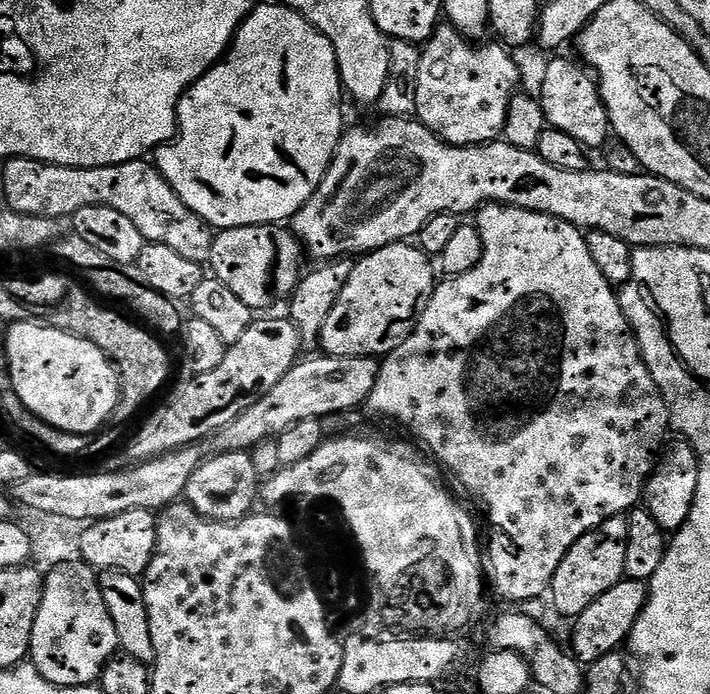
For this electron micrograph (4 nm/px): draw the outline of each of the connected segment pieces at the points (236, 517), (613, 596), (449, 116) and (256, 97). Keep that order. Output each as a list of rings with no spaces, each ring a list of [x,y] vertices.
[[[251,451],[217,452],[205,458],[190,478],[186,502],[203,520],[214,524],[237,524],[246,519],[258,504],[258,477]]]
[[[623,579],[618,586],[606,590],[602,598],[590,602],[582,614],[575,617],[572,628],[572,645],[570,651],[581,664],[587,666],[606,658],[606,654],[617,651],[627,641],[634,630],[634,622],[642,614],[648,601],[648,586],[643,580]]]
[[[444,22],[423,45],[420,53],[415,119],[441,140],[456,144],[459,148],[493,143],[503,133],[508,107],[519,89],[516,87],[520,84],[520,68],[512,61],[513,53],[499,42],[488,43],[467,40],[455,26]]]
[[[282,2],[276,4],[257,3],[256,9],[240,24],[236,37],[223,60],[215,64],[198,82],[194,82],[184,92],[179,106],[176,107],[176,123],[178,131],[174,139],[161,144],[154,153],[154,163],[159,172],[170,182],[172,189],[186,202],[194,214],[198,214],[213,229],[237,228],[238,226],[254,226],[255,224],[283,225],[306,202],[322,182],[323,175],[332,164],[335,148],[339,146],[340,137],[346,131],[344,124],[344,100],[346,93],[340,83],[340,71],[334,54],[334,46],[326,34],[322,34],[305,16],[298,14],[293,8],[287,8]]]

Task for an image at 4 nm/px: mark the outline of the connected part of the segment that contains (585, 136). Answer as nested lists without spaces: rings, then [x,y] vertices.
[[[560,56],[545,66],[538,99],[547,127],[562,130],[562,134],[570,134],[570,138],[583,144],[585,149],[600,150],[610,139],[608,111],[600,96],[600,85],[597,84],[595,75],[583,63],[573,60]]]

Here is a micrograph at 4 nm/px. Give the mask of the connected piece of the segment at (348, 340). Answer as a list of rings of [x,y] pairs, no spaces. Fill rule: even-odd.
[[[412,242],[387,245],[361,255],[322,326],[319,347],[323,355],[383,358],[402,346],[434,294],[438,283],[435,271],[433,257]]]

